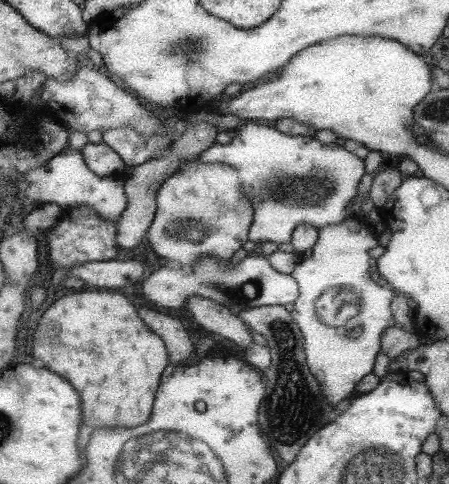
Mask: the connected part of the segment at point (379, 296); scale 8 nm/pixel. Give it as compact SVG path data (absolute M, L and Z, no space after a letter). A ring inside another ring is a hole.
M346 215L336 225L319 227L310 257L300 259L290 273L299 290L290 314L303 334L307 368L337 410L355 396L355 383L372 371L383 331L396 325L390 315L392 291L372 281L368 271L368 249L378 247L378 239L374 241L374 233L364 225L364 215L360 218Z

